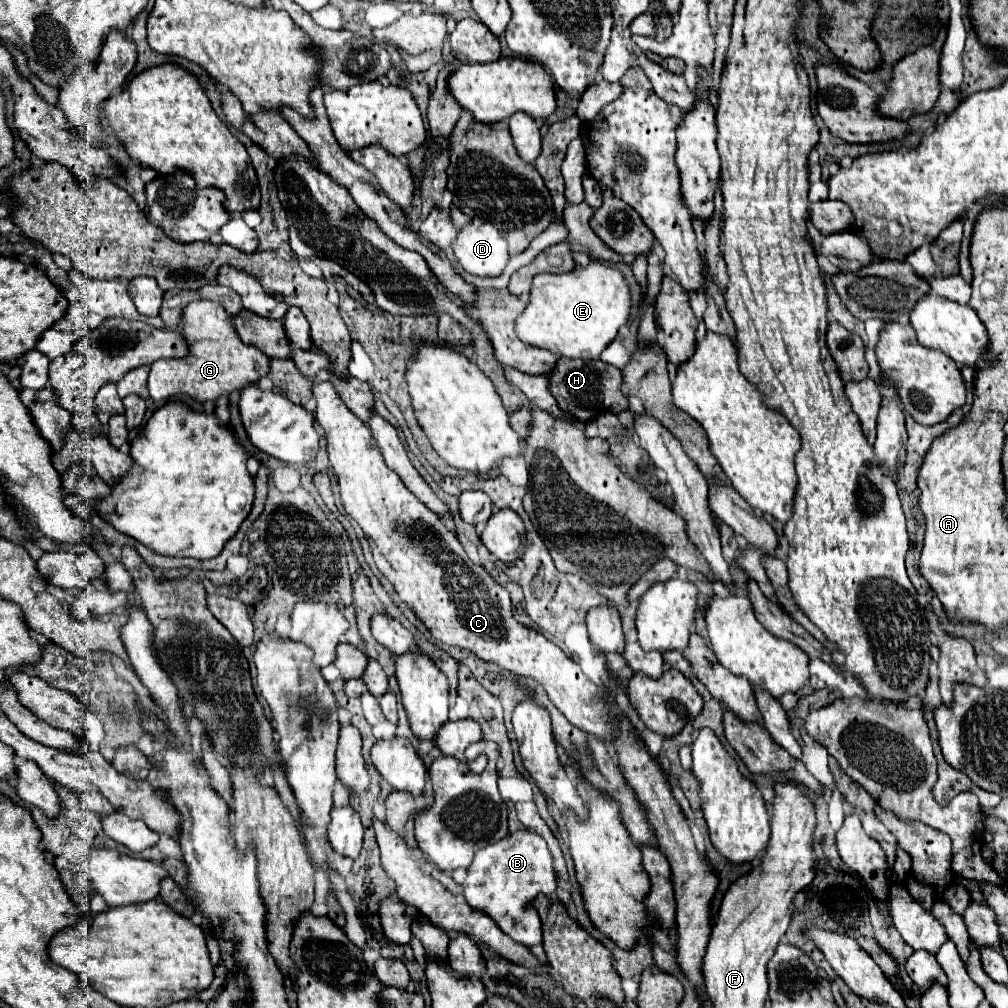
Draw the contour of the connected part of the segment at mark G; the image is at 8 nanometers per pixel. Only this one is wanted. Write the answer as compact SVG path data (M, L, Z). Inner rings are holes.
M201 300L191 302L185 308L181 322L181 334L185 336L191 354L181 360L157 360L151 364L149 372L149 398L151 400L171 400L177 396L189 396L197 402L215 402L223 394L243 390L259 382L271 368L269 358L249 344L243 344L237 336L231 316L217 302Z

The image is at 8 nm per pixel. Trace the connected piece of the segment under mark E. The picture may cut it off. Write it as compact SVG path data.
M593 260L589 266L577 266L565 274L537 274L533 278L531 298L525 310L515 320L515 334L521 342L551 350L567 358L599 358L599 354L615 340L617 330L627 322L631 312L631 294L629 286L623 280L623 274L617 268L607 266L605 262Z

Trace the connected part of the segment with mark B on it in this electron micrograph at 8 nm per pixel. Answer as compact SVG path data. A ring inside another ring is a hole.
M519 830L477 852L463 890L467 902L489 914L507 936L523 946L533 946L537 944L537 924L531 930L531 922L525 922L525 904L529 904L537 892L555 892L555 884L551 854L543 838L531 830Z

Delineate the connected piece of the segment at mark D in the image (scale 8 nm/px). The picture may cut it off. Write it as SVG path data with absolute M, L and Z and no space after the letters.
M489 222L467 224L453 240L453 254L469 274L497 276L509 262L507 242Z

